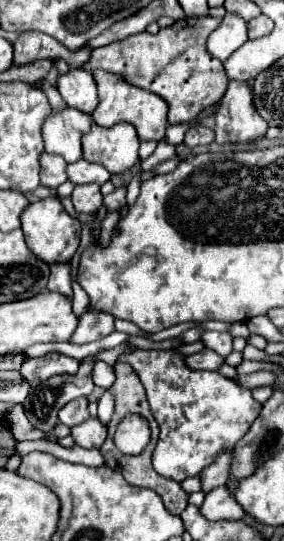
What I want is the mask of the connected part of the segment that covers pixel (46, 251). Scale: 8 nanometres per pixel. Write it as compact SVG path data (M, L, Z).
M57 197L41 199L37 203L31 203L21 213L21 229L25 233L27 247L45 263L69 263L79 247L79 235L81 235L81 223L71 217Z

